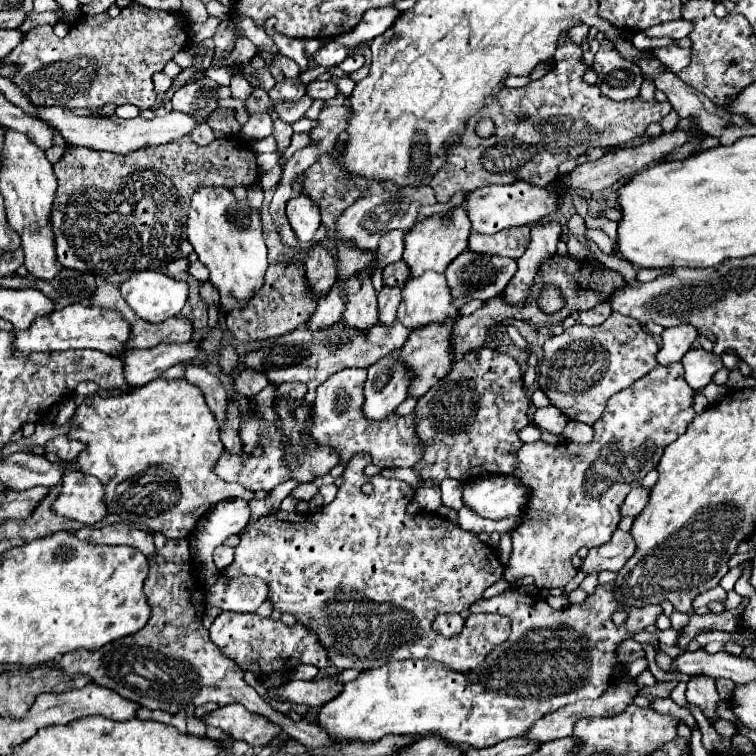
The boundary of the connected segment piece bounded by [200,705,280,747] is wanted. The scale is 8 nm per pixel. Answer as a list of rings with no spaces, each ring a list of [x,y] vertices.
[[[242,705],[218,707],[216,711],[206,713],[200,721],[204,725],[218,727],[226,735],[230,735],[234,739],[240,739],[240,741],[246,741],[254,747],[268,745],[280,733],[280,727],[276,723],[268,721],[262,715],[250,713]]]

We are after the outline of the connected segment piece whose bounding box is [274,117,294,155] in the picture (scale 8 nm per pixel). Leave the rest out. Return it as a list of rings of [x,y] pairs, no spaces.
[[[274,117],[274,139],[278,143],[278,151],[282,155],[282,151],[286,151],[286,147],[290,145],[290,137],[292,137],[292,127],[290,125],[284,125],[282,121],[276,121]]]

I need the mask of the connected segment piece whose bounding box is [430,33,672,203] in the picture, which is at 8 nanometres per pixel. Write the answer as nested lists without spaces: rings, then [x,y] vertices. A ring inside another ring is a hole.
[[[568,35],[560,37],[554,67],[540,79],[530,81],[522,89],[504,89],[500,101],[488,101],[482,117],[494,121],[496,131],[488,139],[476,133],[480,119],[472,117],[460,143],[448,151],[446,165],[432,179],[438,203],[448,203],[458,191],[472,191],[486,185],[506,185],[526,181],[536,187],[546,187],[558,175],[560,163],[580,157],[590,147],[614,147],[636,135],[642,135],[654,121],[662,121],[672,105],[658,101],[612,101],[594,85],[584,81],[588,65],[582,63],[582,47],[574,45]]]

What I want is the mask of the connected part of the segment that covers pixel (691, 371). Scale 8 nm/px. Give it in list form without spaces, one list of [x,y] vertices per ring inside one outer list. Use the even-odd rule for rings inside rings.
[[[704,349],[688,351],[682,357],[682,365],[684,365],[684,379],[696,391],[704,389],[712,381],[714,373],[724,367],[720,355],[714,355],[712,351],[704,351]]]

